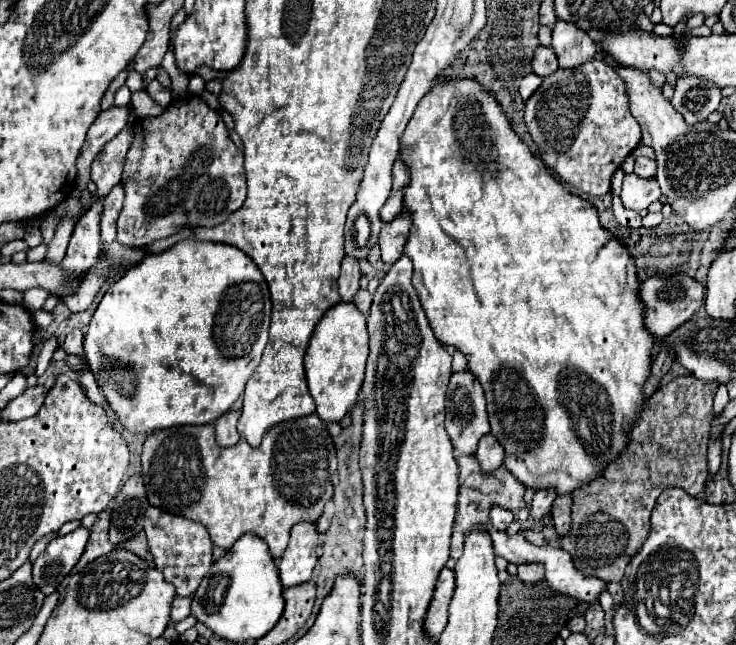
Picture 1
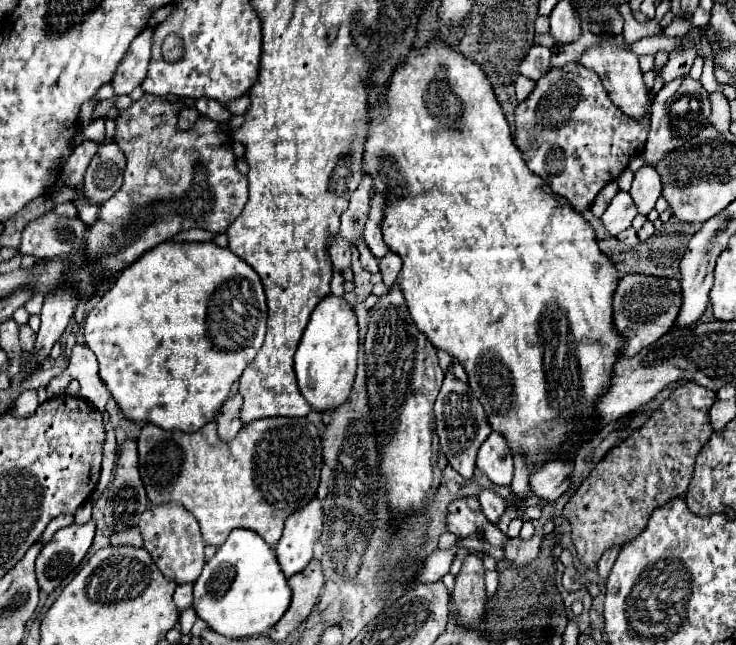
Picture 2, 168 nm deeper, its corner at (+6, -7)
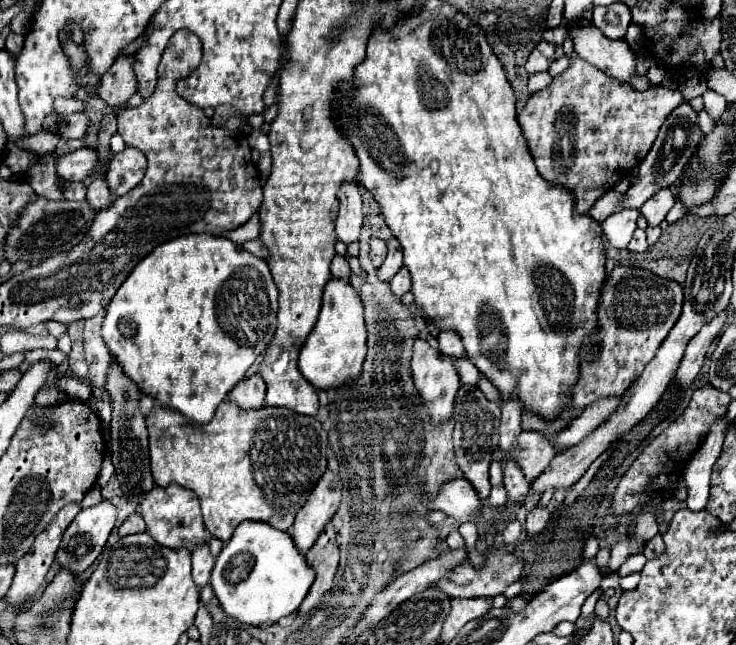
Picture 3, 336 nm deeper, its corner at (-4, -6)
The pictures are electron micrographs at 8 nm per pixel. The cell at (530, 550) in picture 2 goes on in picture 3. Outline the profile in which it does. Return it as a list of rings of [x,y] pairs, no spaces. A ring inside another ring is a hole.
[[[542,506],[534,508],[534,510],[528,512],[528,516],[526,516],[526,532],[528,532],[530,536],[536,536],[538,532],[544,530],[544,526],[548,524],[548,518],[550,518],[550,512],[548,512],[546,508],[542,508]]]

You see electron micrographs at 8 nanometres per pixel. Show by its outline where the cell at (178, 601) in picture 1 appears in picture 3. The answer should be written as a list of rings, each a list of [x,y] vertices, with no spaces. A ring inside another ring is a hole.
[[[202,540],[192,552],[192,576],[194,576],[194,582],[198,584],[198,588],[208,584],[212,568],[214,568],[214,556],[210,554],[208,540]]]

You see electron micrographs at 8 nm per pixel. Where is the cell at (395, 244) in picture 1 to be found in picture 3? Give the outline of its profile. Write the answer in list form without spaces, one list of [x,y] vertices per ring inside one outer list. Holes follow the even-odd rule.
[[[402,268],[402,270],[400,270],[400,272],[390,280],[390,288],[392,288],[392,292],[394,292],[396,296],[402,296],[402,294],[410,292],[410,288],[412,288],[410,272],[408,272],[406,268]]]

